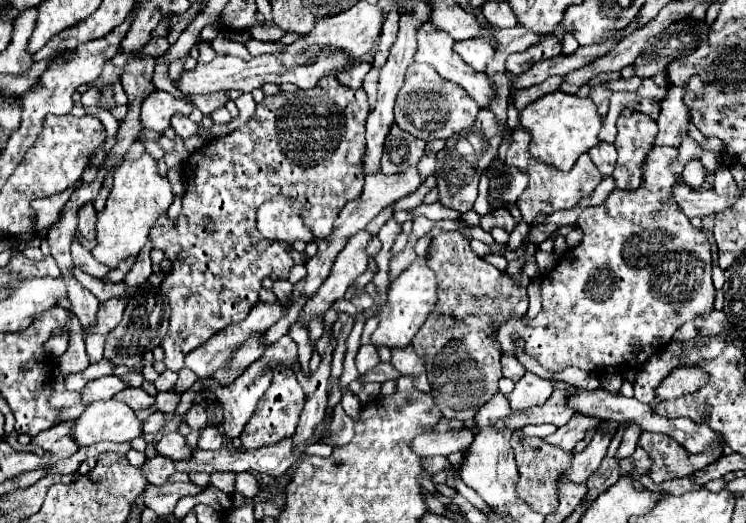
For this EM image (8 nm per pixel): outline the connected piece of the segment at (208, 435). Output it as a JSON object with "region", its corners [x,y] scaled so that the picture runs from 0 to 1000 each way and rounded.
{"region":[[[275,816],[269,824],[269,836],[267,836],[267,847],[264,847],[264,859],[294,859],[299,855],[299,828],[294,816]]]}

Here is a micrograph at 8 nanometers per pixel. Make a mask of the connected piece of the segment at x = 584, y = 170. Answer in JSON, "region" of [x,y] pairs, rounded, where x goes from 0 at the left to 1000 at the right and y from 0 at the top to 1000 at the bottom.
{"region":[[[693,243],[685,258],[685,277],[682,277],[682,289],[677,300],[680,315],[690,315],[690,323],[696,323],[698,331],[704,331],[709,338],[706,361],[696,373],[696,384],[693,384],[693,396],[698,400],[698,411],[706,426],[712,426],[723,403],[741,407],[741,403],[771,396],[782,377],[792,373],[795,361],[806,350],[808,335],[803,331],[803,323],[798,323],[798,312],[792,308],[792,300],[787,293],[782,293],[773,304],[773,312],[768,315],[765,327],[749,327],[741,315],[728,315],[728,308],[717,308],[717,300],[712,300],[709,285],[706,285],[709,270],[712,270],[712,254],[706,254],[706,247],[701,247],[701,243]]]}

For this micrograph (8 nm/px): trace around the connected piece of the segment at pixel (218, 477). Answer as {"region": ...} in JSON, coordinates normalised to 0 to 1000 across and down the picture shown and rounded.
{"region":[[[286,902],[283,927],[310,948],[315,941],[315,908],[312,902]]]}

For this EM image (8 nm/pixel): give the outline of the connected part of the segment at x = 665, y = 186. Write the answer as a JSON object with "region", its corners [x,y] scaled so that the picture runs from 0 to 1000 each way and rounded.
{"region":[[[875,281],[867,296],[865,308],[865,327],[862,327],[862,354],[851,365],[832,365],[824,361],[814,384],[803,396],[792,396],[784,400],[776,419],[773,430],[782,438],[782,461],[776,468],[776,476],[768,476],[768,491],[765,488],[755,488],[755,495],[747,503],[747,511],[733,522],[725,537],[725,572],[728,572],[728,591],[725,598],[714,610],[714,614],[698,614],[698,610],[682,610],[672,620],[666,639],[666,648],[672,656],[674,675],[688,679],[688,660],[685,660],[685,644],[693,641],[696,648],[704,652],[704,675],[712,679],[714,686],[720,686],[731,706],[736,709],[755,709],[757,702],[776,702],[784,709],[808,709],[808,706],[857,706],[881,667],[891,663],[902,637],[918,618],[926,614],[942,598],[953,598],[956,595],[956,572],[958,572],[958,549],[953,537],[953,480],[950,480],[950,461],[945,453],[945,446],[940,446],[937,438],[932,438],[924,419],[918,415],[918,407],[905,392],[905,384],[899,384],[899,361],[902,354],[908,354],[910,335],[899,323],[899,312],[908,308],[910,285],[899,285],[899,281]]]}

